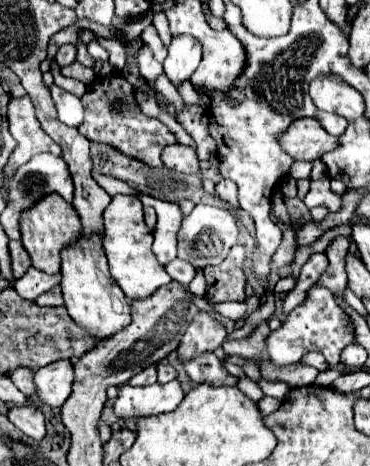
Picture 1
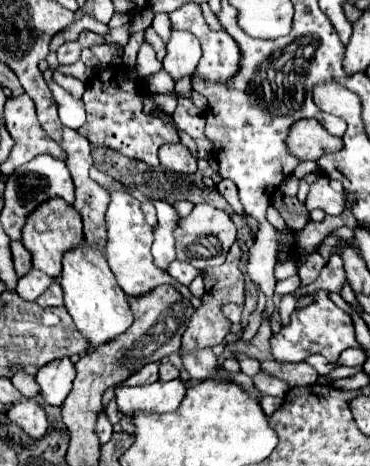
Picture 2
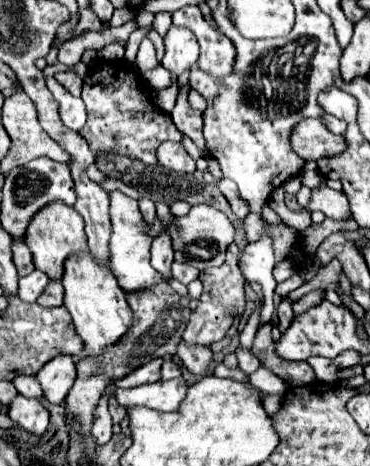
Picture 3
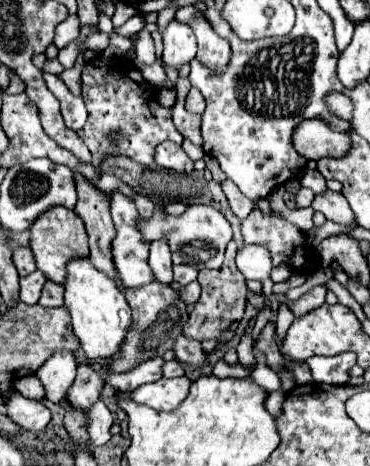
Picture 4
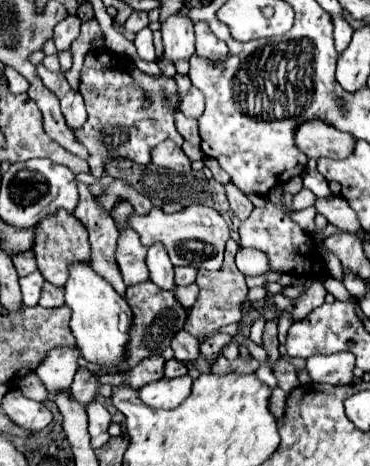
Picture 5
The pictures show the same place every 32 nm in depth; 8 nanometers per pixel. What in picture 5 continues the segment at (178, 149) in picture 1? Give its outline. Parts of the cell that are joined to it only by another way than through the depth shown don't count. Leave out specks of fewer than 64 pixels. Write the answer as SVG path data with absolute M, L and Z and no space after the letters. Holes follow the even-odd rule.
M164 140L152 150L152 164L160 168L170 168L176 172L190 172L190 160L172 140Z

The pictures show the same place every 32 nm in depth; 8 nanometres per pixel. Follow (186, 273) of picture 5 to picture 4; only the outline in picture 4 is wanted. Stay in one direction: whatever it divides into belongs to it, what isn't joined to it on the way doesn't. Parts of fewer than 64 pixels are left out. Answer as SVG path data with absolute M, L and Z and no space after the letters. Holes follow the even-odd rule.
M184 264L174 266L174 280L176 280L178 284L182 284L182 286L194 282L196 276L198 276L198 270L192 268L192 266L184 266Z

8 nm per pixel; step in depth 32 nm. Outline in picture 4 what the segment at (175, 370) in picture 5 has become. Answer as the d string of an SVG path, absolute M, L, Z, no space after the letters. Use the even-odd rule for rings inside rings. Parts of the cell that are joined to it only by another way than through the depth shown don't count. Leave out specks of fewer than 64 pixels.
M170 360L164 364L164 376L166 378L176 378L176 376L184 376L184 366L178 360Z

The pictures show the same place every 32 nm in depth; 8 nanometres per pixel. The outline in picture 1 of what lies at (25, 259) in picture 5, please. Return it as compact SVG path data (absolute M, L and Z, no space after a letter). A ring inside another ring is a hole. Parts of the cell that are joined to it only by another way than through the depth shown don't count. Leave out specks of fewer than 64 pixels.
M10 240L10 256L12 256L14 276L16 276L16 278L24 276L32 264L30 264L30 256L28 256L28 252L26 252L26 248L22 246L20 240Z

